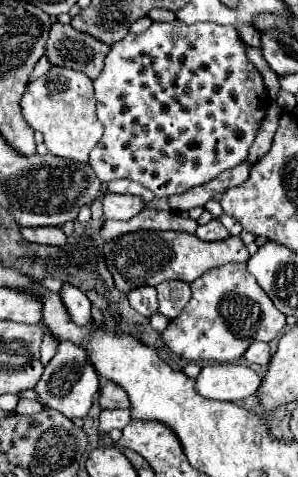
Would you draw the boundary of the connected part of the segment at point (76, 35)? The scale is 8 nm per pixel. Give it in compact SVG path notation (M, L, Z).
M53 23L47 41L47 57L53 65L71 67L75 71L83 71L91 79L97 79L107 53L109 45L103 41L75 31L71 25Z

